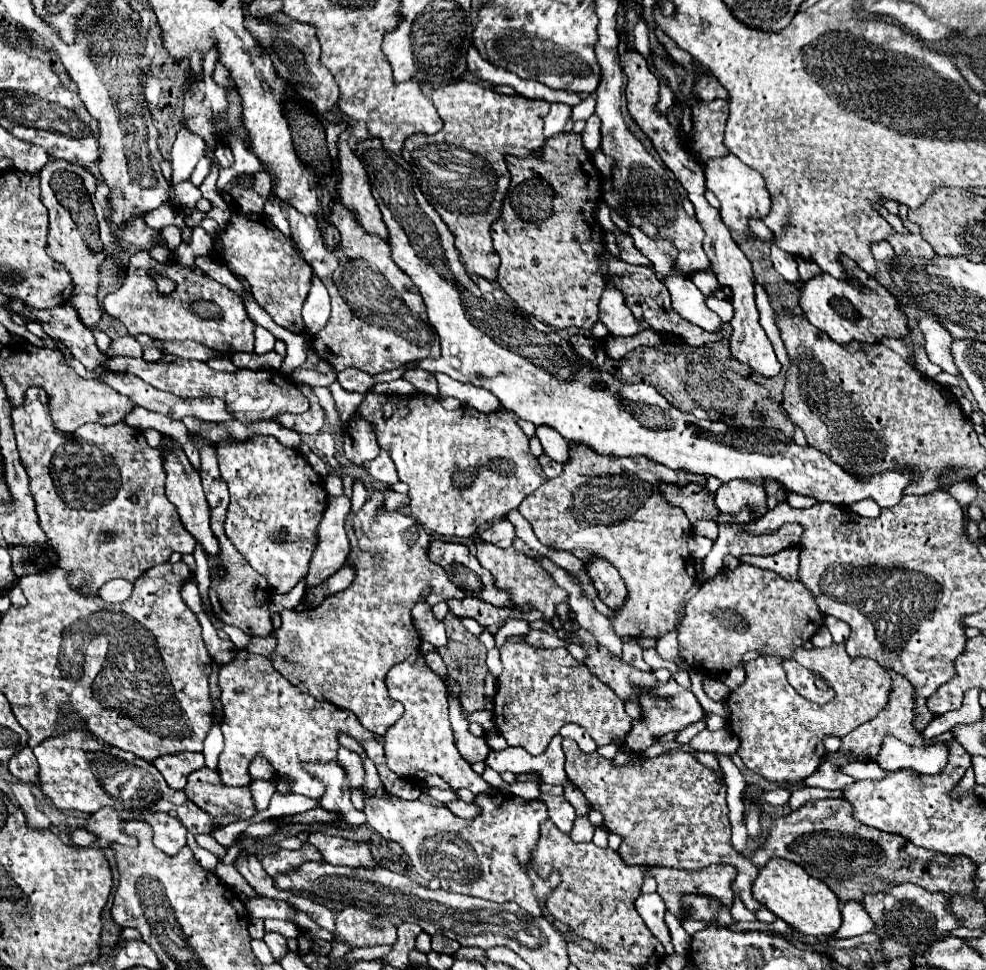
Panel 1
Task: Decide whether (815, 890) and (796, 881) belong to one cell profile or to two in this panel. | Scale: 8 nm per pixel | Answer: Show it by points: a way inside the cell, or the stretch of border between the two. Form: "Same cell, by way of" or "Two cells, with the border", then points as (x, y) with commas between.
Same cell, by way of (806, 887)

